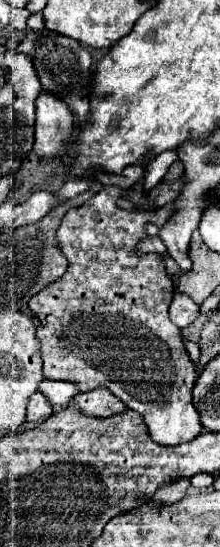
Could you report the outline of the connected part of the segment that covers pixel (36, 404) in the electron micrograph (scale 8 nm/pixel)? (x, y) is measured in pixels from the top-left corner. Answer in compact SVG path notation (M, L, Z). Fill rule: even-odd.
M35 392L31 398L29 398L29 406L27 406L27 416L25 420L29 422L35 422L39 418L49 418L53 414L53 408L49 404L49 400L41 394L41 392Z

